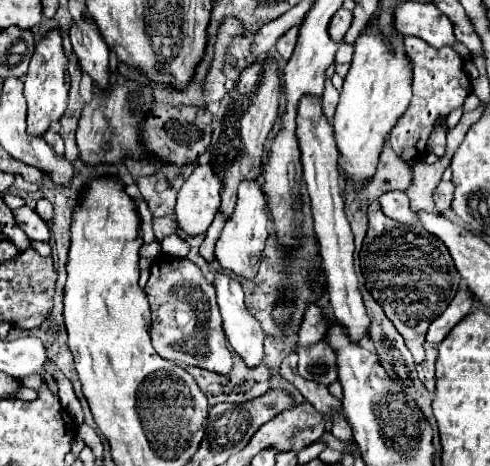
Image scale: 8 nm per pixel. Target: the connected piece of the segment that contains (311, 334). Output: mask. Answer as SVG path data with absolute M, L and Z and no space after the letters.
M309 304L305 308L303 320L301 320L299 330L297 330L297 336L299 336L297 346L313 346L313 344L317 344L319 340L323 340L325 330L327 330L327 324L325 324L325 318L321 314L321 308L317 304Z

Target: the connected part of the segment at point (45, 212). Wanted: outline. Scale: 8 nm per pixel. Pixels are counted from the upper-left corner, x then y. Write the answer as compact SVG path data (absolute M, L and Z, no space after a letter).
M41 198L41 200L37 200L37 206L35 206L35 212L45 220L45 222L49 222L49 220L53 220L53 204L47 200L47 198Z

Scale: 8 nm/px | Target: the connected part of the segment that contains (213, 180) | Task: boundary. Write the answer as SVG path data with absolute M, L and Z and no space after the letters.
M197 164L177 194L175 216L189 236L205 234L219 210L221 180L209 164Z

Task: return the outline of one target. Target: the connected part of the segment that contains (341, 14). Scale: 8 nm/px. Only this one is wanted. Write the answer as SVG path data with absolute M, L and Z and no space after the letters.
M341 8L339 12L335 12L335 16L329 22L329 36L331 36L331 40L337 42L337 44L343 42L343 36L347 34L349 26L351 26L351 10Z

